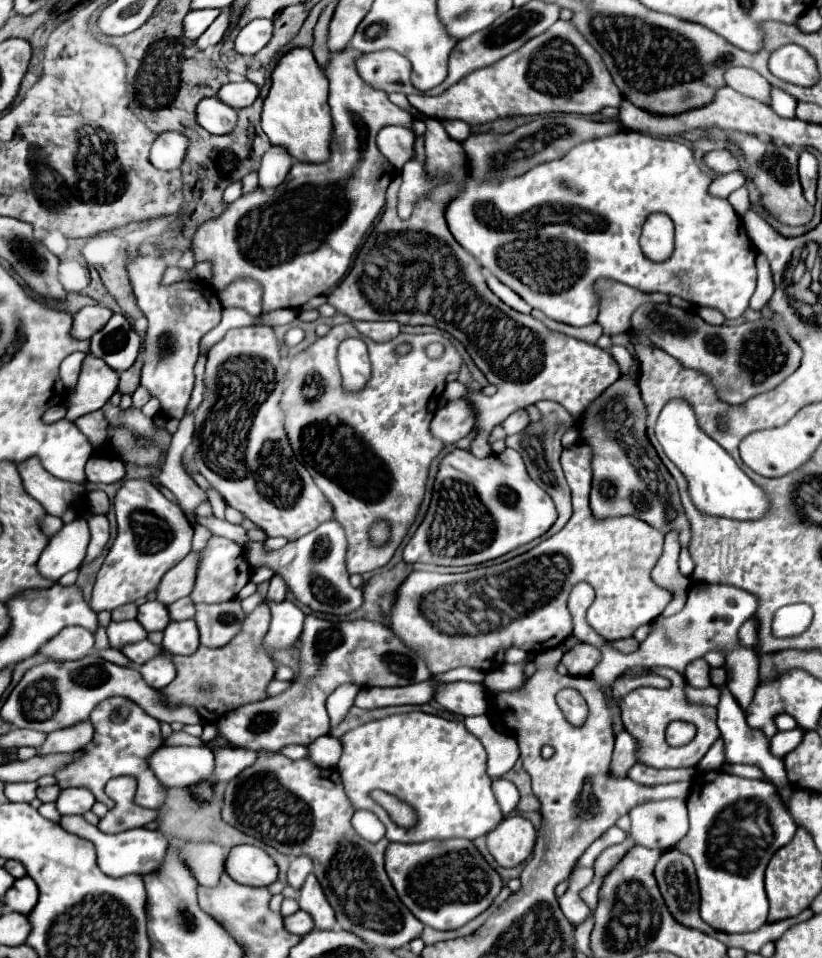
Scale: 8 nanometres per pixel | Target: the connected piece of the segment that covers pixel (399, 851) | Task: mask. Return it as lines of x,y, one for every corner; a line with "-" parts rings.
432,840
420,844
388,844
386,872
404,906
434,930
456,930
482,914
502,888
500,876
486,864
470,840

